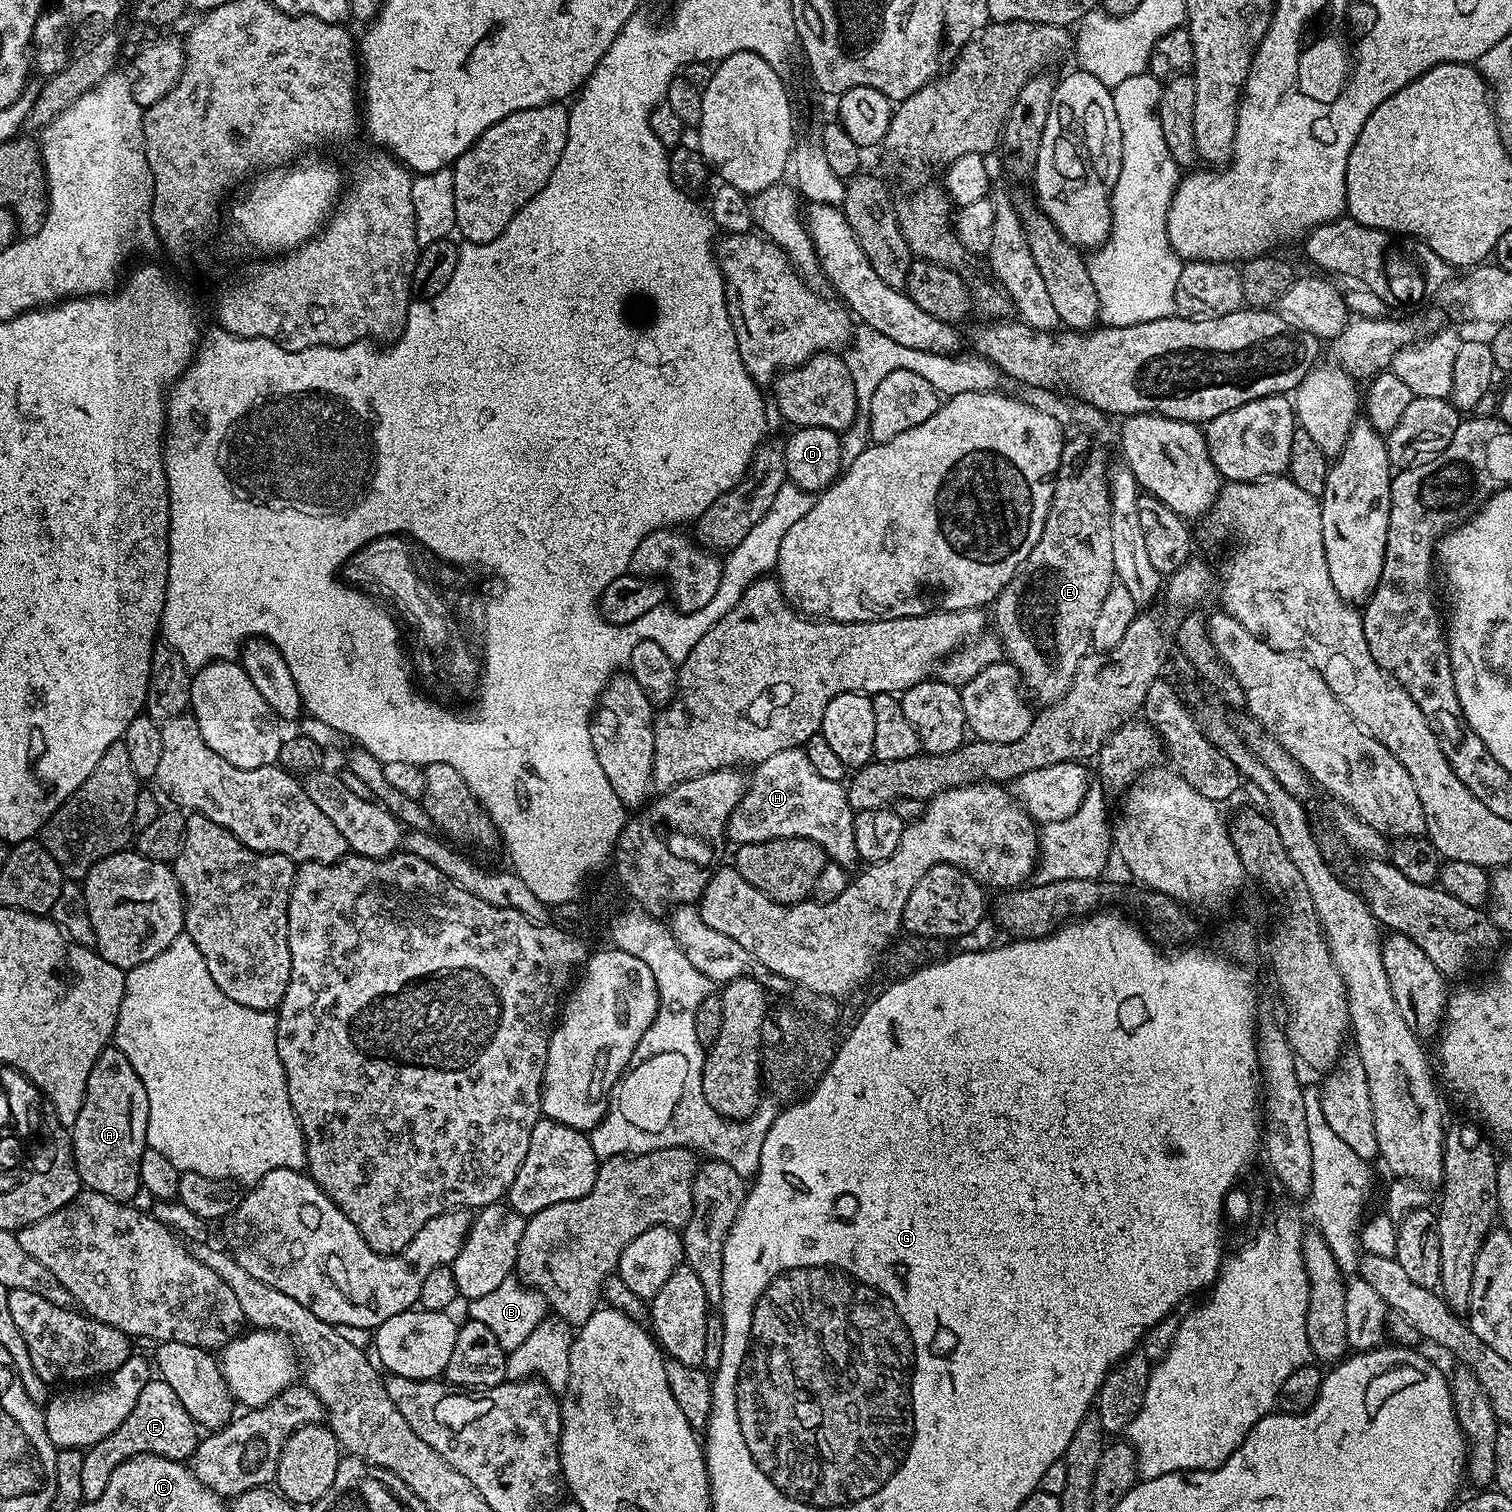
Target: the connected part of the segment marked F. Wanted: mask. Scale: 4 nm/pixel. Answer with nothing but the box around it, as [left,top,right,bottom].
[82,1378,198,1501]

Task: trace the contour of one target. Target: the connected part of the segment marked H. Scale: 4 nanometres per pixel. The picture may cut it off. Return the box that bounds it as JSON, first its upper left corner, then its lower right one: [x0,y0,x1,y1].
[726,747,860,869]

